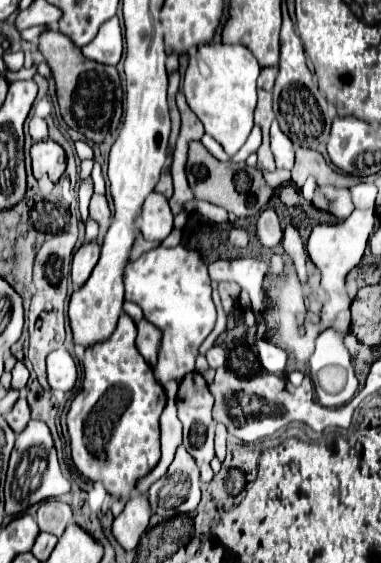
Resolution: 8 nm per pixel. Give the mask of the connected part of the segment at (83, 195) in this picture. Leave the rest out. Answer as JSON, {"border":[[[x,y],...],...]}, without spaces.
{"border":[[[88,176],[80,184],[80,212],[82,212],[82,222],[86,222],[86,218],[88,218],[88,202],[90,202],[92,194],[94,194],[94,182],[92,182],[92,176]]]}

